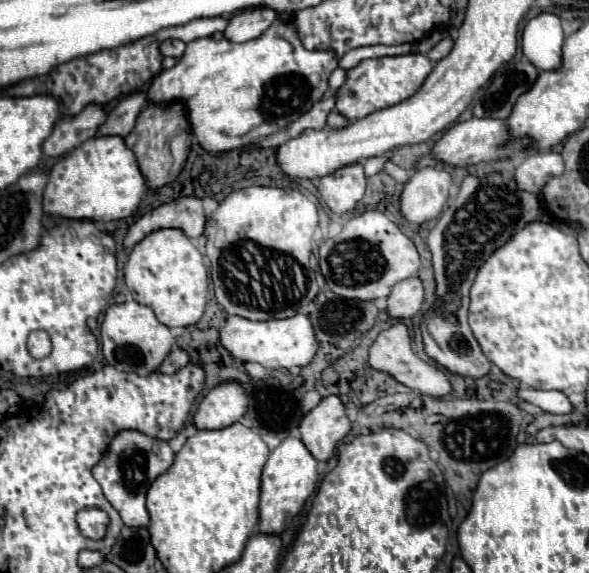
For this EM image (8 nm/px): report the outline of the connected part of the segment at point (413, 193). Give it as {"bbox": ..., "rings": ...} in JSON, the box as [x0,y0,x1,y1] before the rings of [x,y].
{"bbox":[401,166,451,224],"rings":[[[441,166],[419,168],[405,184],[401,212],[409,222],[421,224],[439,218],[451,188],[451,174]]]}

